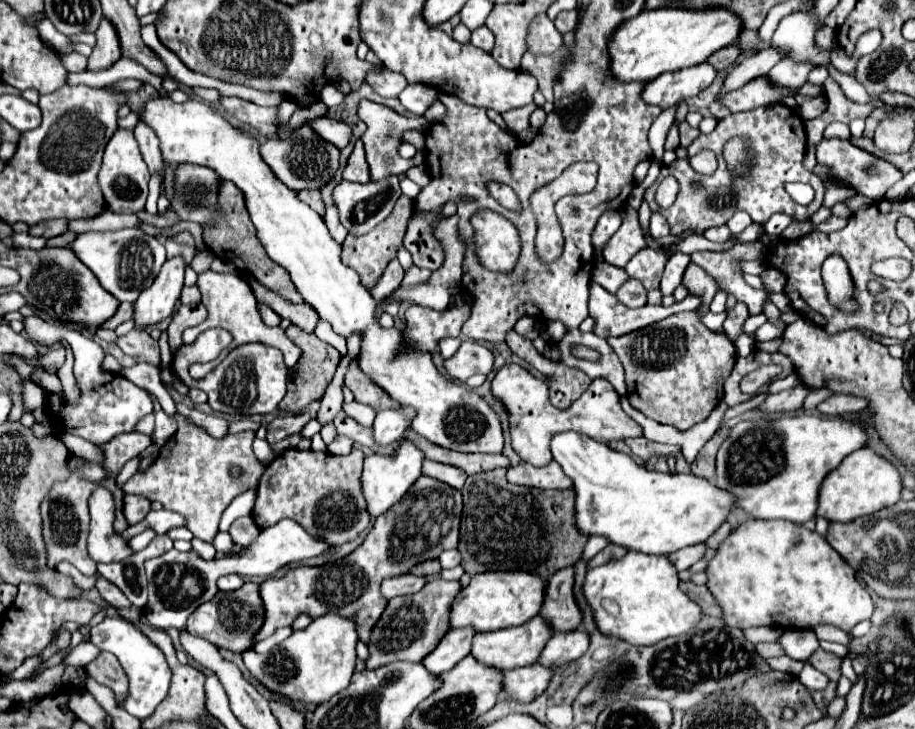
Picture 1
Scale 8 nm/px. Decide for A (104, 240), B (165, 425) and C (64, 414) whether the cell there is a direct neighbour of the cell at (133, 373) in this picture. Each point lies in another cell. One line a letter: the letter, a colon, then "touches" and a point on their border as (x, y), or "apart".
A: apart
B: touches (166, 412)
C: touches (125, 377)

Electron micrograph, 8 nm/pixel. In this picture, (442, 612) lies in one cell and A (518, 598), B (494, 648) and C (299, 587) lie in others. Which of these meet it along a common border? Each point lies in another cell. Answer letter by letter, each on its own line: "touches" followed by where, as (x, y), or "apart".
A: touches (450, 608)
B: apart
C: touches (376, 621)

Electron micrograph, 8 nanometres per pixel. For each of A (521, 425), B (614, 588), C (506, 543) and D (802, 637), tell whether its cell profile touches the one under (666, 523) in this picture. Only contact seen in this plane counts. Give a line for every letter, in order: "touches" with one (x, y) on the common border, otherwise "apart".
A: touches (576, 432)
B: touches (646, 553)
C: touches (574, 516)
D: apart

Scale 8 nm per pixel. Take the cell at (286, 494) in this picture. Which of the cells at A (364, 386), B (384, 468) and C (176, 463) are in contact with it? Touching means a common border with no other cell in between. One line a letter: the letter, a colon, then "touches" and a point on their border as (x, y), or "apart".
A: apart
B: touches (361, 490)
C: touches (261, 478)

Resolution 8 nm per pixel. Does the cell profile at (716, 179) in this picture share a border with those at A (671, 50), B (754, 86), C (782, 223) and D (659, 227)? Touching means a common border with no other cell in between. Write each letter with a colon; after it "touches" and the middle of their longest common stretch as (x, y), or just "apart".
A: apart
B: touches (755, 108)
C: touches (783, 213)
D: touches (663, 215)

